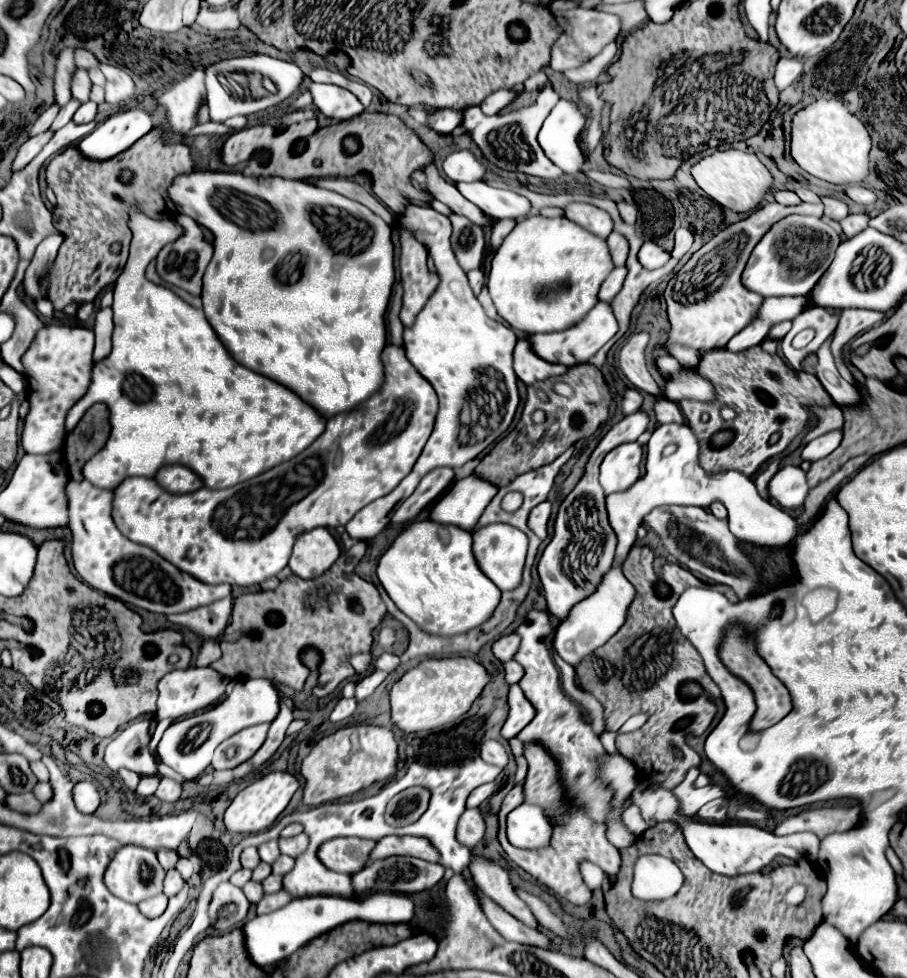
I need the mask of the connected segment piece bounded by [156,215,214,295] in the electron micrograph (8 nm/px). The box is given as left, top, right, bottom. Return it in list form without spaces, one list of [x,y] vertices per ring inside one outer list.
[[[178,215],[176,221],[182,225],[184,229],[184,235],[180,239],[176,239],[174,243],[168,243],[160,253],[158,253],[158,273],[164,281],[180,287],[180,289],[186,289],[188,293],[192,295],[200,295],[202,291],[202,275],[212,259],[212,245],[204,239],[204,233],[200,229],[200,225],[188,217],[188,215]]]

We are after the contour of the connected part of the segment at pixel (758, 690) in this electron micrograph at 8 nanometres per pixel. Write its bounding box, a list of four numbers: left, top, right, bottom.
[720,627,792,731]

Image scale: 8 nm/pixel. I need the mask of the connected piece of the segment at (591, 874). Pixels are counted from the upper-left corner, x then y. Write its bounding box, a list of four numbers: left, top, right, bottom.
[580,861,604,889]

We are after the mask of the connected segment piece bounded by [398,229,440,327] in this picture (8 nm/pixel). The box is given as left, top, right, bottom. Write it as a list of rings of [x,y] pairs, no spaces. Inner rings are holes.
[[[400,231],[402,241],[402,255],[400,255],[400,273],[402,273],[402,287],[404,287],[404,303],[400,319],[408,327],[414,323],[416,315],[424,309],[432,293],[438,289],[440,277],[428,273],[428,251],[422,243],[418,243],[412,233]]]

